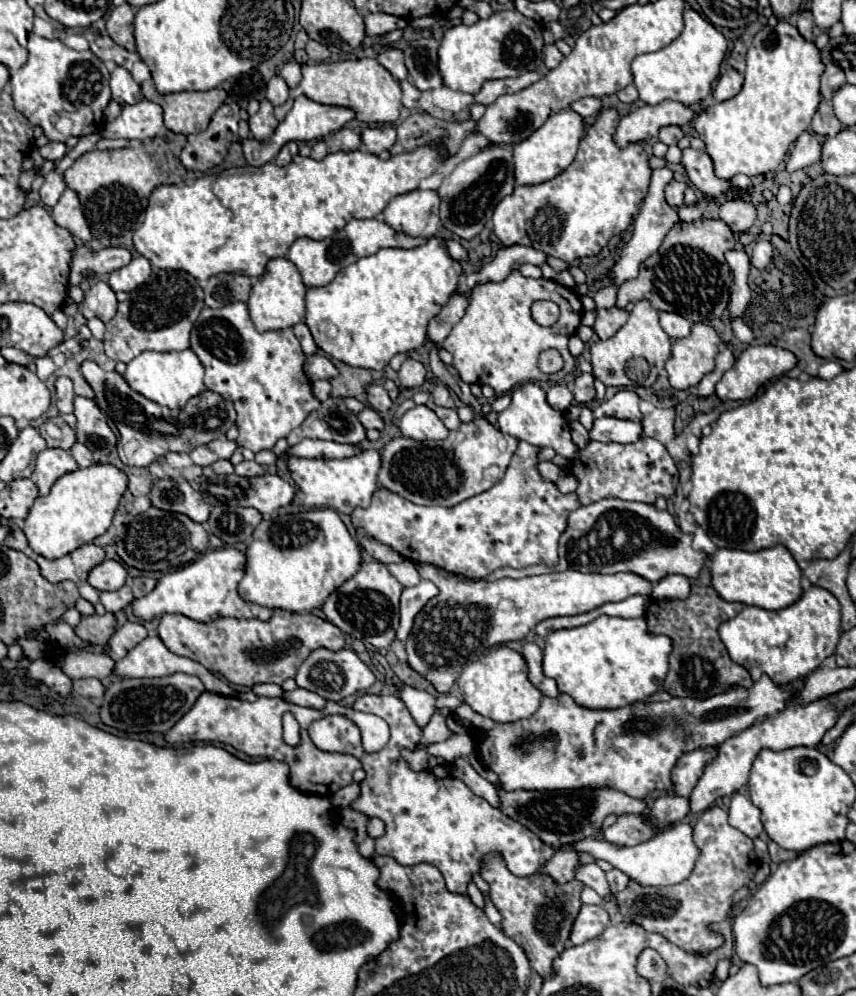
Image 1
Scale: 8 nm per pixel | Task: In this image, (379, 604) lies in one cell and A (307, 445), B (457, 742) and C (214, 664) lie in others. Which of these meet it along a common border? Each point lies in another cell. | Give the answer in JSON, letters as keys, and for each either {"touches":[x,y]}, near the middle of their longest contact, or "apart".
{"A":"apart","B":"apart","C":{"touches":[334,625]}}

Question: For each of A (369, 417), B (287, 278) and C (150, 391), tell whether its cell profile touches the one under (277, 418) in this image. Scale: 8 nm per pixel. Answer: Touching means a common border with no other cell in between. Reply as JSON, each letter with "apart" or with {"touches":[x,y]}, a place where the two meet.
{"A":"apart","B":{"touches":[256,327]},"C":{"touches":[202,366]}}

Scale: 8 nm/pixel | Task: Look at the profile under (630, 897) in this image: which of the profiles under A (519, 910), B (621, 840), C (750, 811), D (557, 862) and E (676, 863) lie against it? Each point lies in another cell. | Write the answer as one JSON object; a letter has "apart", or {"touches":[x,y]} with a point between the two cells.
{"A":{"touches":[579,883]},"B":"apart","C":{"touches":[737,828]},"D":{"touches":[573,871]},"E":{"touches":[681,880]}}

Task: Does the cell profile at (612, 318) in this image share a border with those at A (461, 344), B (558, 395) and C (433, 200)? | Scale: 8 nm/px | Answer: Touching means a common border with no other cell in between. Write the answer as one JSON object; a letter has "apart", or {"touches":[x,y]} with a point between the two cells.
{"A":{"touches":[581,303]},"B":"apart","C":"apart"}

